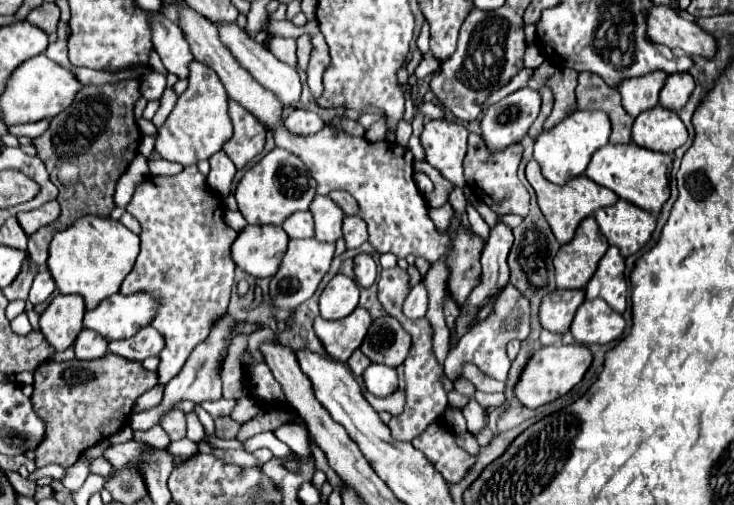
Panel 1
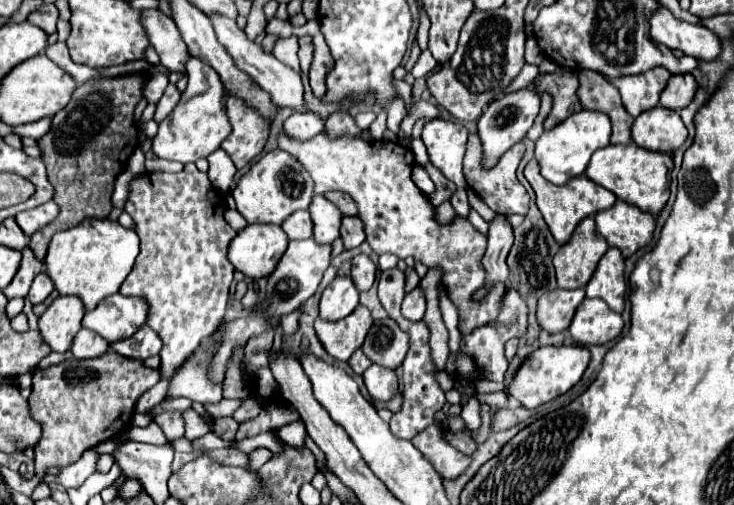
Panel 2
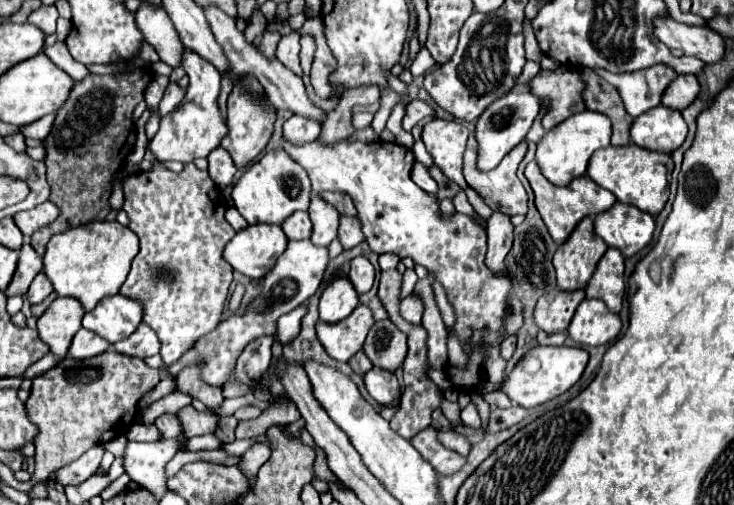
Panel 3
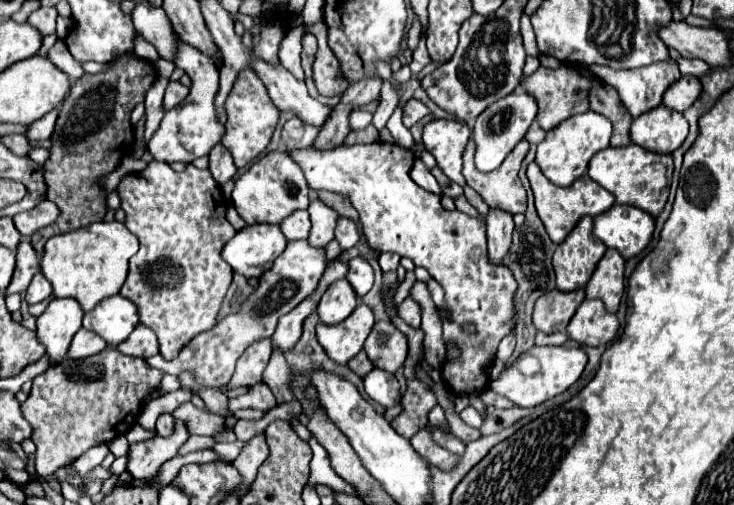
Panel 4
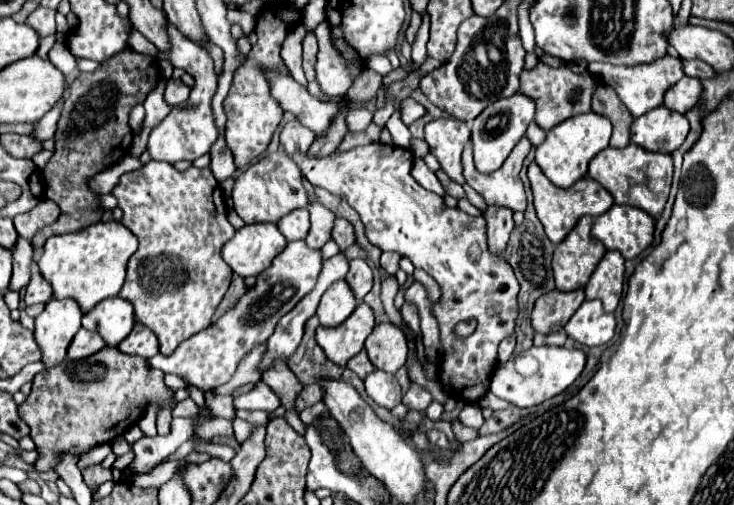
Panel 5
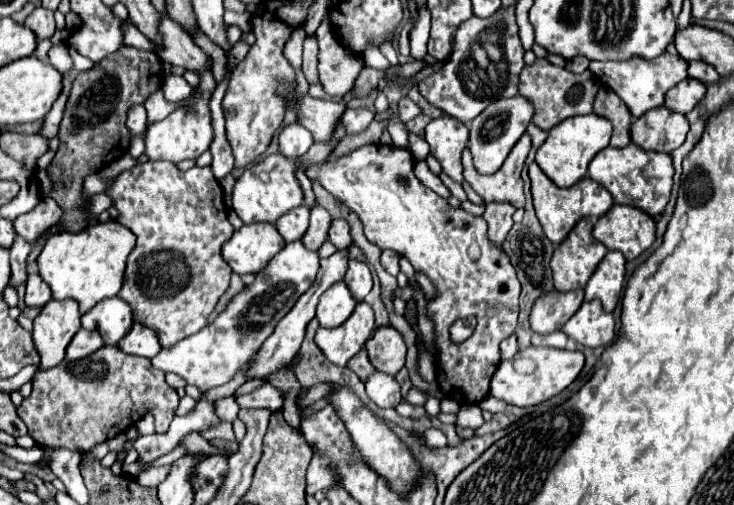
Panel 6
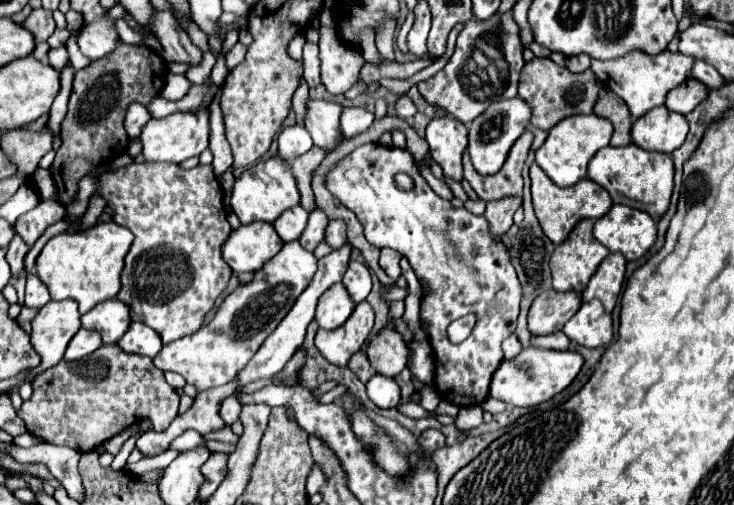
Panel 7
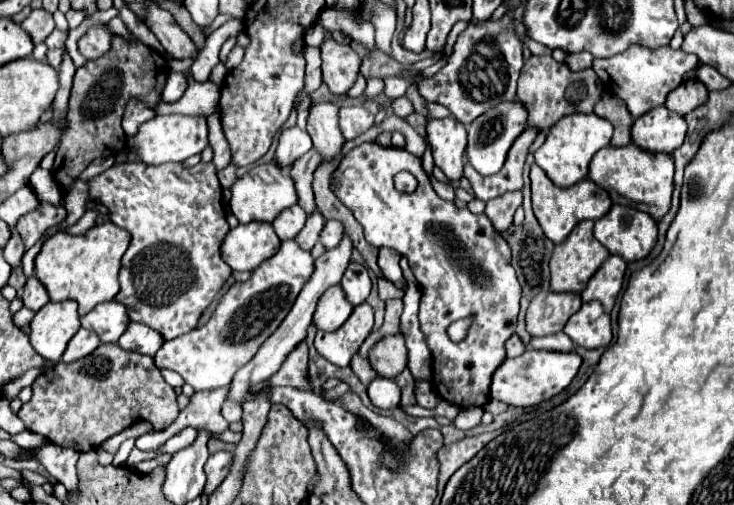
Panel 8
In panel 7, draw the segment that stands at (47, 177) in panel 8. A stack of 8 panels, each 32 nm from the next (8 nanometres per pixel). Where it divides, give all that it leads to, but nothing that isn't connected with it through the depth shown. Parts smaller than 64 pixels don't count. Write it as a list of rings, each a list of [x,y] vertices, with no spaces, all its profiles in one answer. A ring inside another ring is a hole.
[[[38,168],[34,172],[32,180],[34,180],[34,186],[38,188],[38,194],[40,194],[42,200],[48,200],[48,198],[56,200],[56,184],[54,184],[54,180],[52,180],[52,176],[50,176],[48,170]]]

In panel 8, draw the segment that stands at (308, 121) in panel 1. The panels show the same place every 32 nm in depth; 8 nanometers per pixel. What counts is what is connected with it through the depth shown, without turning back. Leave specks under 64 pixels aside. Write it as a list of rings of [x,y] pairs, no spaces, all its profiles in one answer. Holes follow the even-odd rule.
[[[298,126],[286,128],[280,132],[278,138],[278,150],[276,150],[276,160],[282,166],[292,166],[292,162],[306,154],[312,148],[312,140],[306,130],[300,130]]]

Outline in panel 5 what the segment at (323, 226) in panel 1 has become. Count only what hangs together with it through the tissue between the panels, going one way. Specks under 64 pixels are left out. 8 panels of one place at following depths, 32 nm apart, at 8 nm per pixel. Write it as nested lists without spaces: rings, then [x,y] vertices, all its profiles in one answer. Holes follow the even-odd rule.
[[[318,200],[308,204],[308,212],[310,212],[312,226],[306,236],[306,242],[310,248],[322,248],[332,238],[332,228],[334,228],[336,216],[326,206],[322,206]]]

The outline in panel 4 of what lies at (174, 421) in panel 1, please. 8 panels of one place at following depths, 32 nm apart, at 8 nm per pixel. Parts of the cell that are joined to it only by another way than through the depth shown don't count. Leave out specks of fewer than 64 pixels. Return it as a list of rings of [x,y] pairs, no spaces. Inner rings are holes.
[[[162,414],[156,422],[156,430],[160,436],[170,436],[174,428],[174,416],[172,414]]]

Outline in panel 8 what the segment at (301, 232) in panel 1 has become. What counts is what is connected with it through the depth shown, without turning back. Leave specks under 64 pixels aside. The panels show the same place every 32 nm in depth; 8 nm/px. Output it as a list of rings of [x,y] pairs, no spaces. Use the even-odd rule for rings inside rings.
[[[296,204],[296,206],[288,208],[286,212],[282,212],[282,214],[272,222],[272,226],[274,226],[274,230],[276,230],[276,234],[278,234],[280,240],[292,240],[292,238],[298,236],[300,228],[304,228],[306,218],[308,218],[308,214]]]

